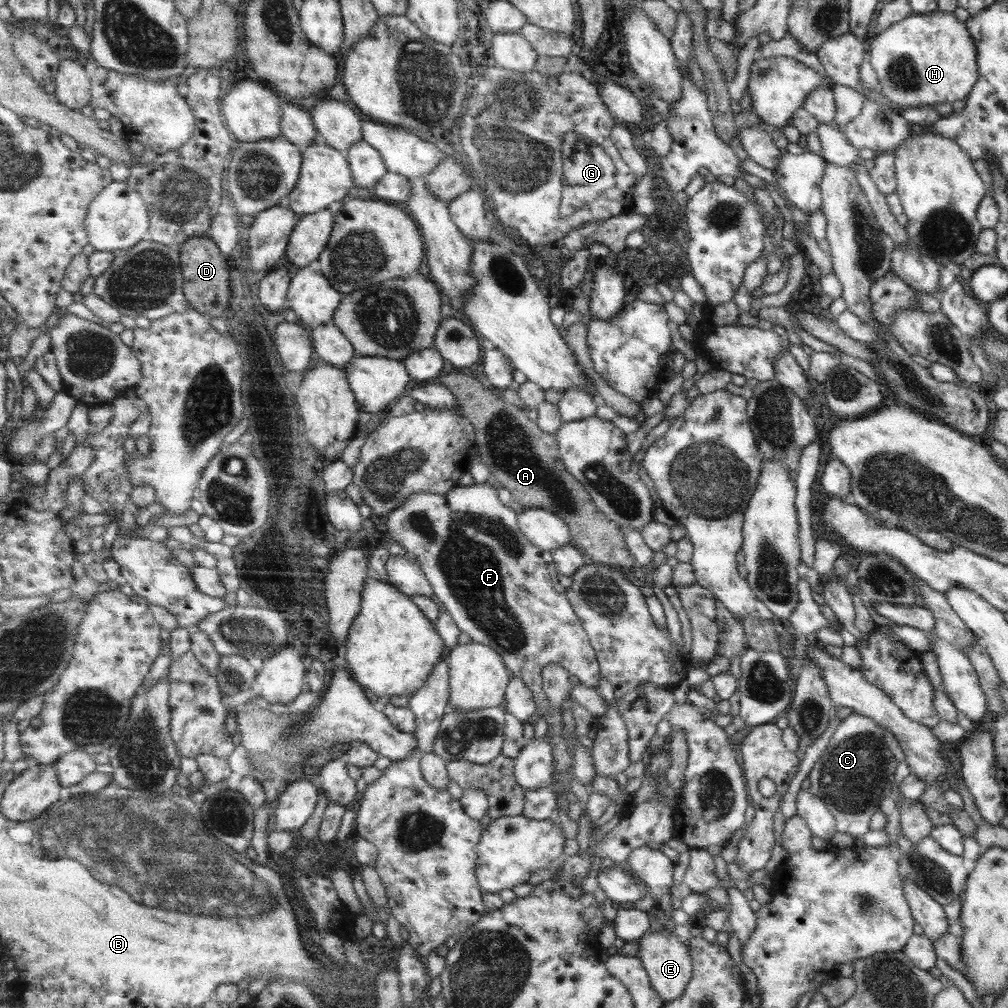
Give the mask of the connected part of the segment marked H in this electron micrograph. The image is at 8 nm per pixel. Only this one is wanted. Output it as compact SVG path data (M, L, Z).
M937 9L931 13L907 16L873 36L870 42L865 42L865 47L869 65L877 76L879 92L896 104L897 109L919 105L933 107L944 102L951 104L954 100L963 100L977 81L973 40L970 34L967 34L964 24L958 22L951 12L941 12Z

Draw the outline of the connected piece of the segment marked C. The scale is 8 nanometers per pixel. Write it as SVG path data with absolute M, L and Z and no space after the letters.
M853 712L841 719L832 732L825 750L808 774L808 789L827 807L834 818L836 830L845 832L851 837L861 836L871 828L871 816L878 809L880 801L890 793L889 787L893 782L893 774L898 764L892 752L884 745L884 729L873 719L861 717Z

